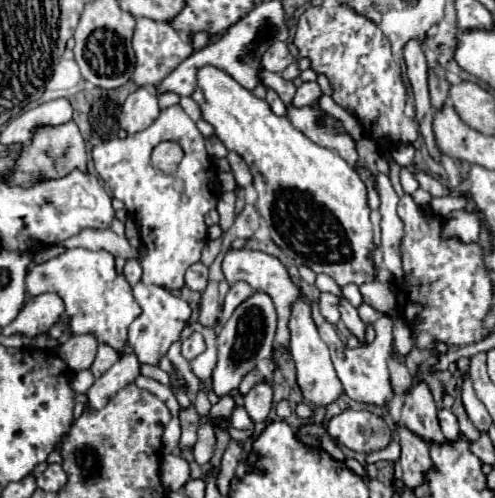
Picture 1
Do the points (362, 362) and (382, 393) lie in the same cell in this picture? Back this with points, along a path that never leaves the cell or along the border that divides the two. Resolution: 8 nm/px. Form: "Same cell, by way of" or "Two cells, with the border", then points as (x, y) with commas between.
Same cell, by way of (382, 392)

